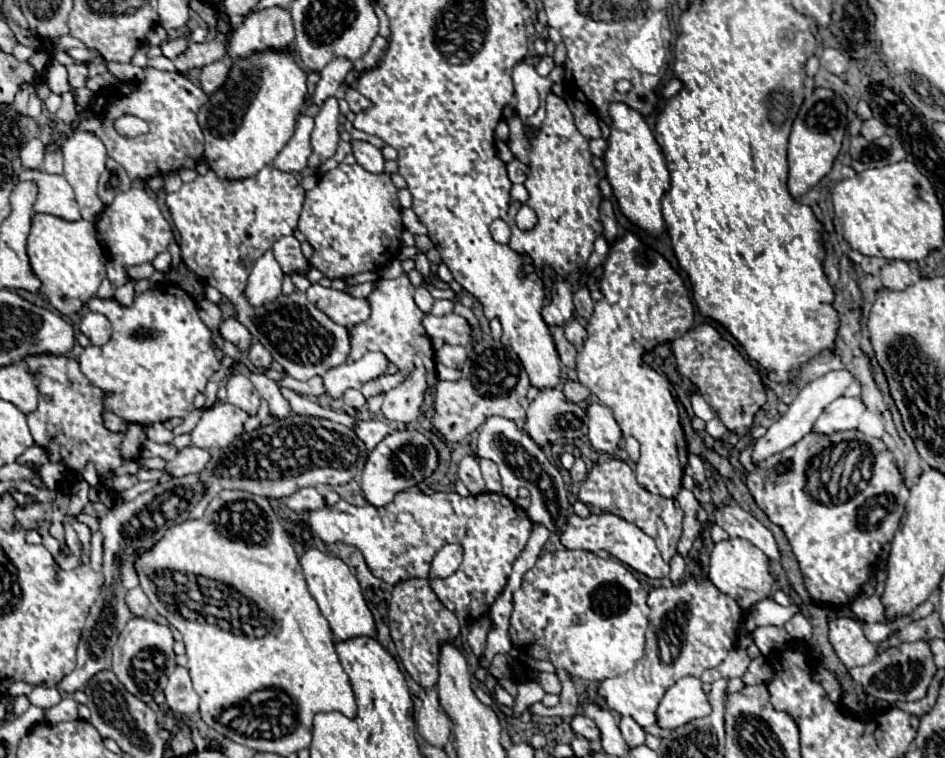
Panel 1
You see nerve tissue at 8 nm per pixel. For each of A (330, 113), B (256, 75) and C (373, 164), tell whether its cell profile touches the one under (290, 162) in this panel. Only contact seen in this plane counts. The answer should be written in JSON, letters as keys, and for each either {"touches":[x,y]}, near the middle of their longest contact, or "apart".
{"A":{"touches":[310,143]},"B":{"touches":[288,140]},"C":"apart"}

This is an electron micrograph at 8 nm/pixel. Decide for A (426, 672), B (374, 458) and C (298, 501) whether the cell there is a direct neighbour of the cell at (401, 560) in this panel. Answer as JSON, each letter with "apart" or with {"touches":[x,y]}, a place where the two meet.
{"A":{"touches":[434,593]},"B":{"touches":[391,501]},"C":{"touches":[314,509]}}

